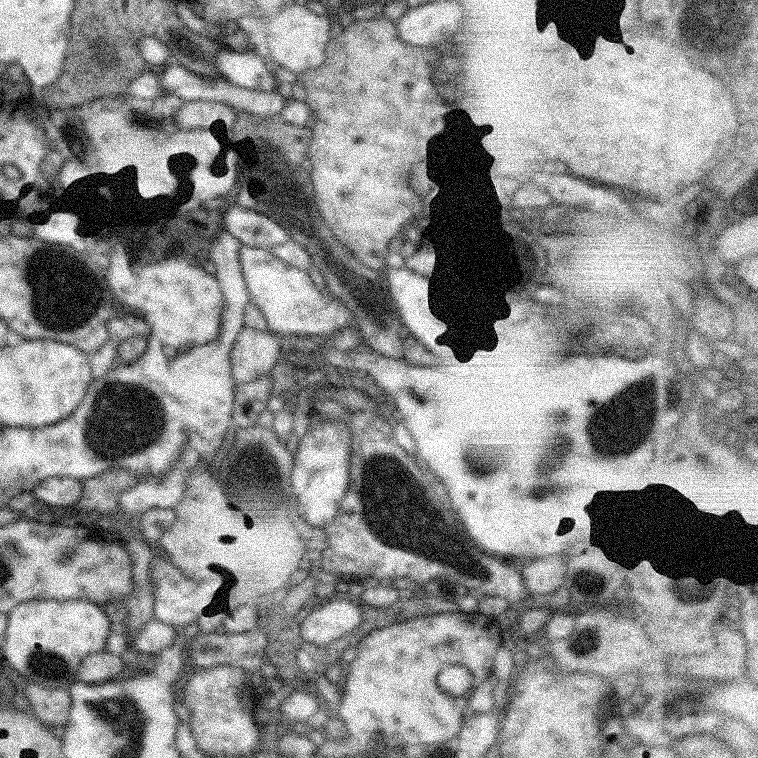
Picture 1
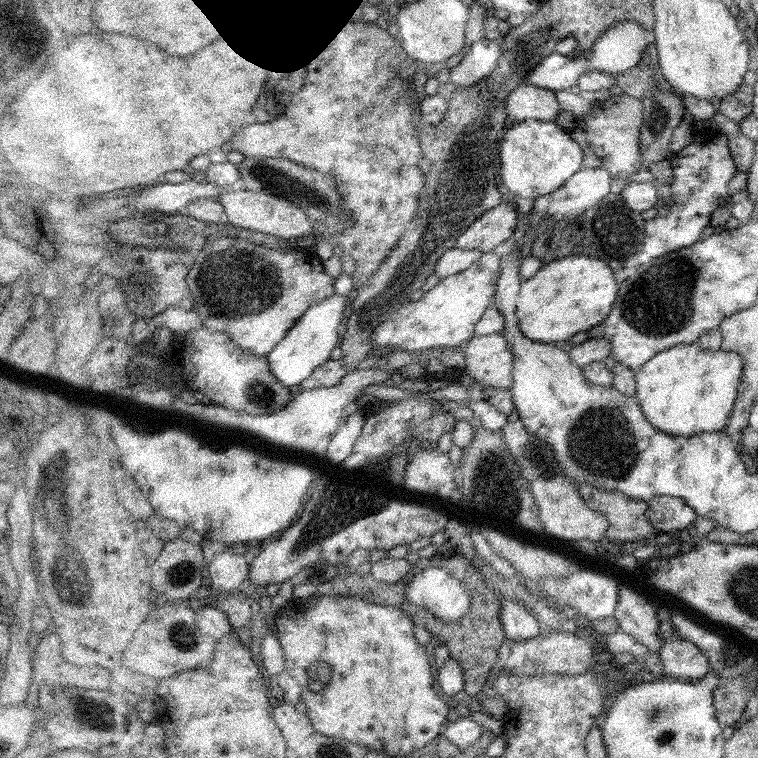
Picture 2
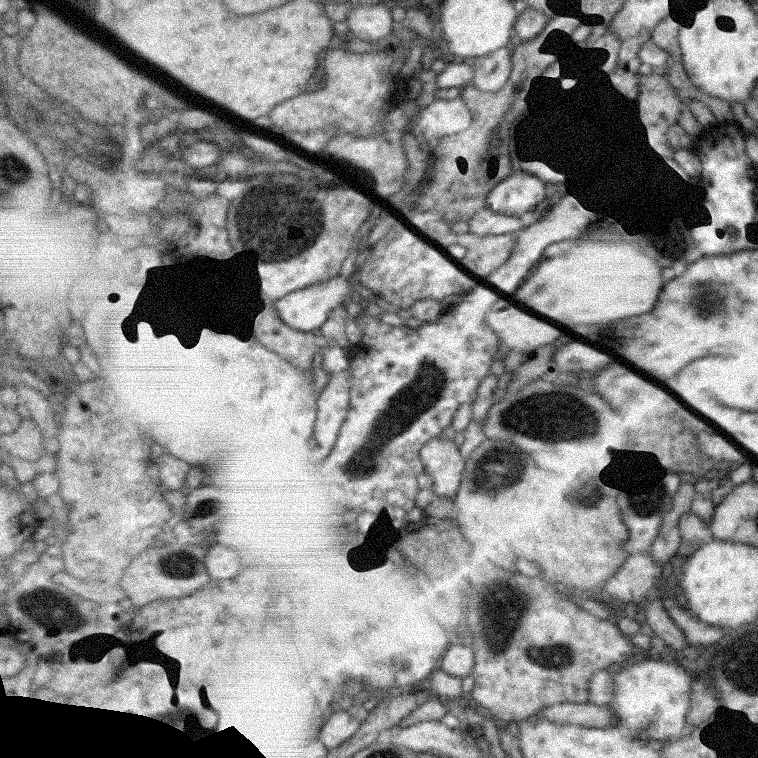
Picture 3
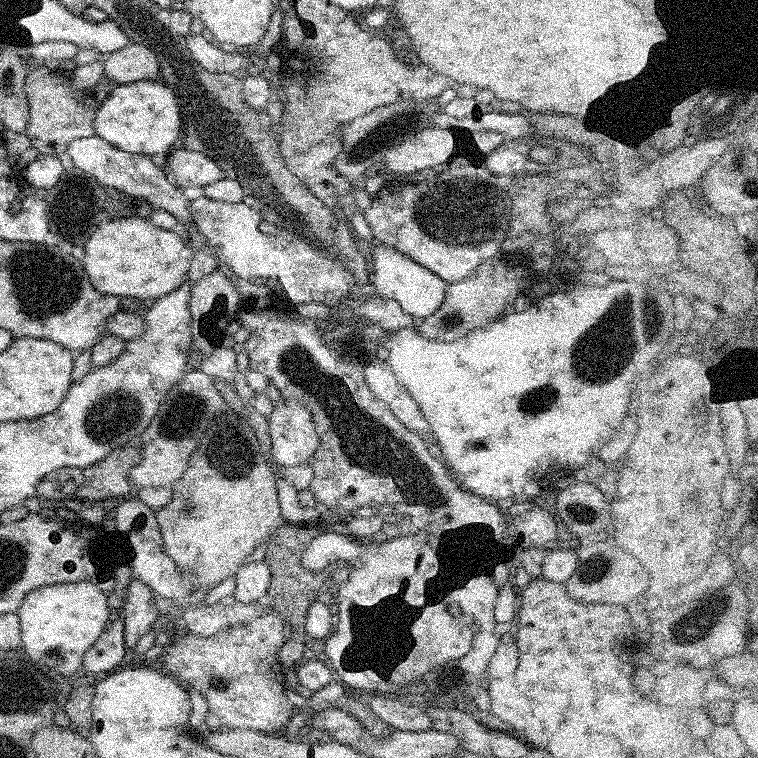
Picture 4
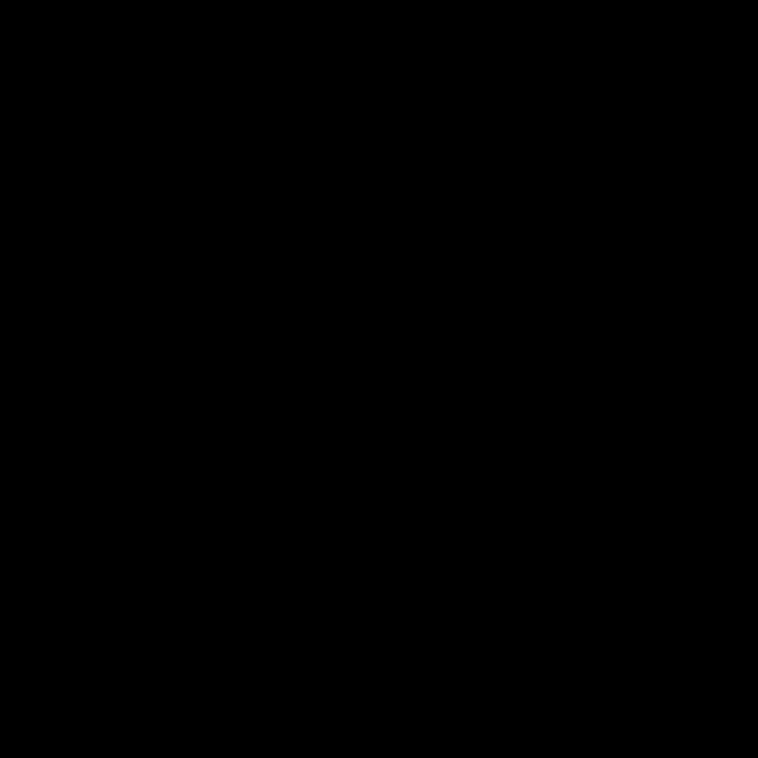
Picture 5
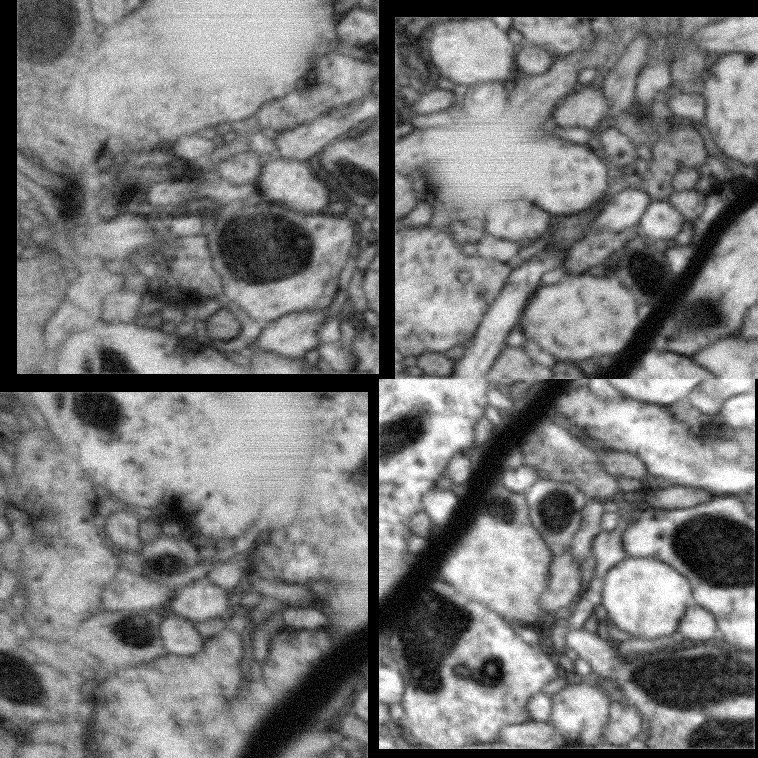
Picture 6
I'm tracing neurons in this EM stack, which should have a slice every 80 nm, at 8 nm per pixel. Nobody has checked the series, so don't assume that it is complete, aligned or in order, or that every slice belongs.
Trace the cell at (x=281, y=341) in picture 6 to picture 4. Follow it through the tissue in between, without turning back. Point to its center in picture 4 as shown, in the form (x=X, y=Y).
(x=417, y=293)

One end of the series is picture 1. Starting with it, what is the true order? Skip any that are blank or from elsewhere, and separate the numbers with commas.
1, 2, 4, 3, 6

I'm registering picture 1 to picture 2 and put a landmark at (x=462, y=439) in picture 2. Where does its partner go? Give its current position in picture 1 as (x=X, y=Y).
(x=284, y=440)

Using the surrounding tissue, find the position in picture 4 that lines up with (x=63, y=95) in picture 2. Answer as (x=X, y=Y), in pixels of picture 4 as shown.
(x=608, y=17)

